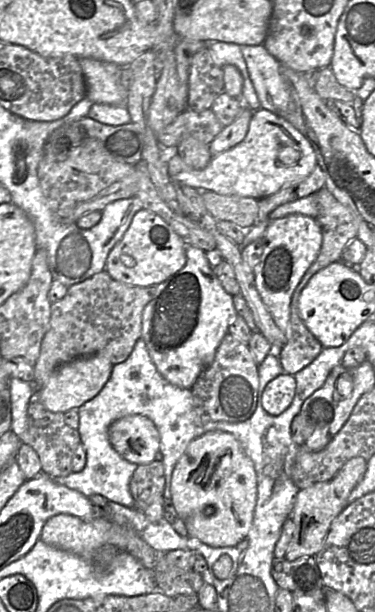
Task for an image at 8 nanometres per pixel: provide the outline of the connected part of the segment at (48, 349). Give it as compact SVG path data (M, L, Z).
M106 271L68 287L66 295L51 305L49 329L33 364L33 385L41 387L57 367L80 357L103 356L113 365L125 361L141 338L143 311L155 291L156 286L135 287L118 282Z

